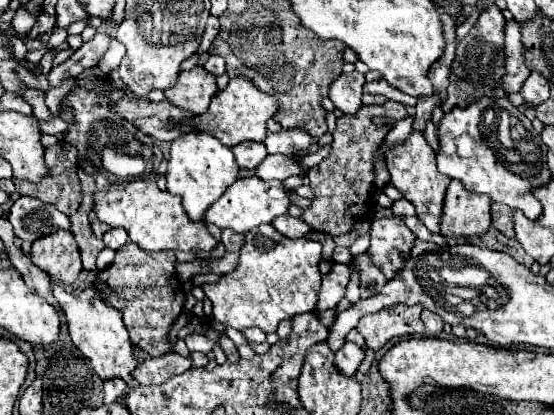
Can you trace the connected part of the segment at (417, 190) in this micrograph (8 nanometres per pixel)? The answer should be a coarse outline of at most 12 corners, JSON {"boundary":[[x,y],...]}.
{"boundary":[[421,132],[387,150],[391,184],[439,234],[451,178]]}

